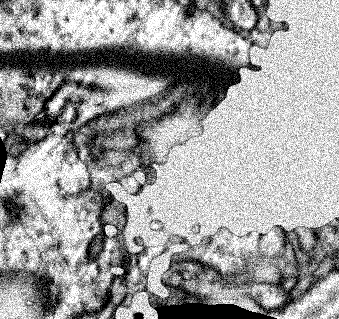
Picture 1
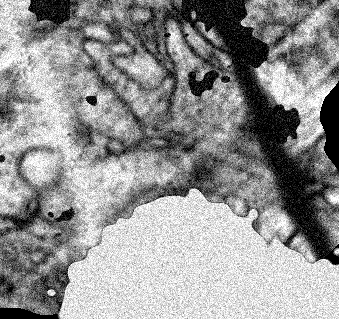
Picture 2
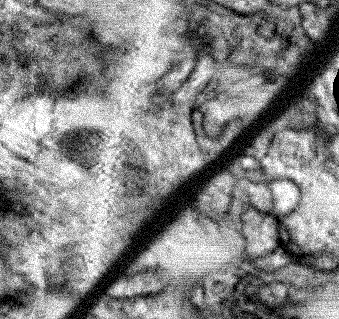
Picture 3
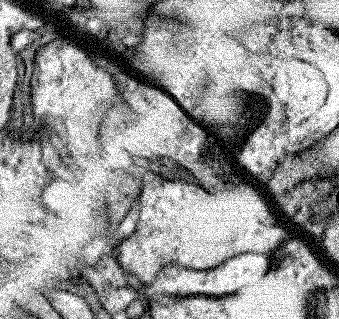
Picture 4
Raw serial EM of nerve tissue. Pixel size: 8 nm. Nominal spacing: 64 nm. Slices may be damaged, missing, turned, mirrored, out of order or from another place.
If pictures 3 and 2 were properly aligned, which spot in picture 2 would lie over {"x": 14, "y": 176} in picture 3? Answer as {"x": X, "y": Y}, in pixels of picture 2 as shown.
{"x": 293, "y": 145}

